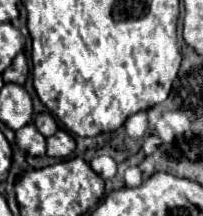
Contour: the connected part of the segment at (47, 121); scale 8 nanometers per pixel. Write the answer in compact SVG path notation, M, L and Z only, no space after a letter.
M39 113L39 115L35 115L35 121L33 123L37 125L37 129L39 129L39 133L43 137L51 137L59 129L51 113Z

